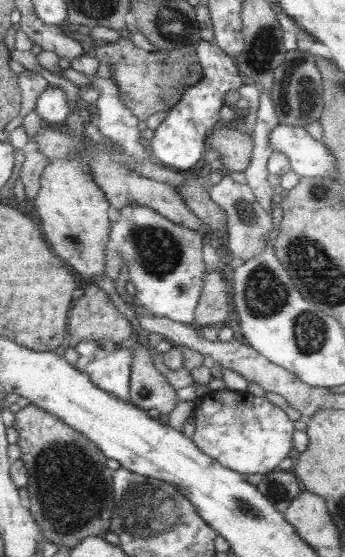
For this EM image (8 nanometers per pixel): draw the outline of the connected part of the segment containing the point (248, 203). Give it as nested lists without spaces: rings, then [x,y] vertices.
[[[229,176],[221,178],[219,183],[209,189],[208,197],[225,213],[227,217],[226,235],[229,253],[225,258],[240,258],[243,263],[260,253],[269,240],[272,229],[272,219],[264,213],[257,204],[250,188],[245,184],[233,181]]]

